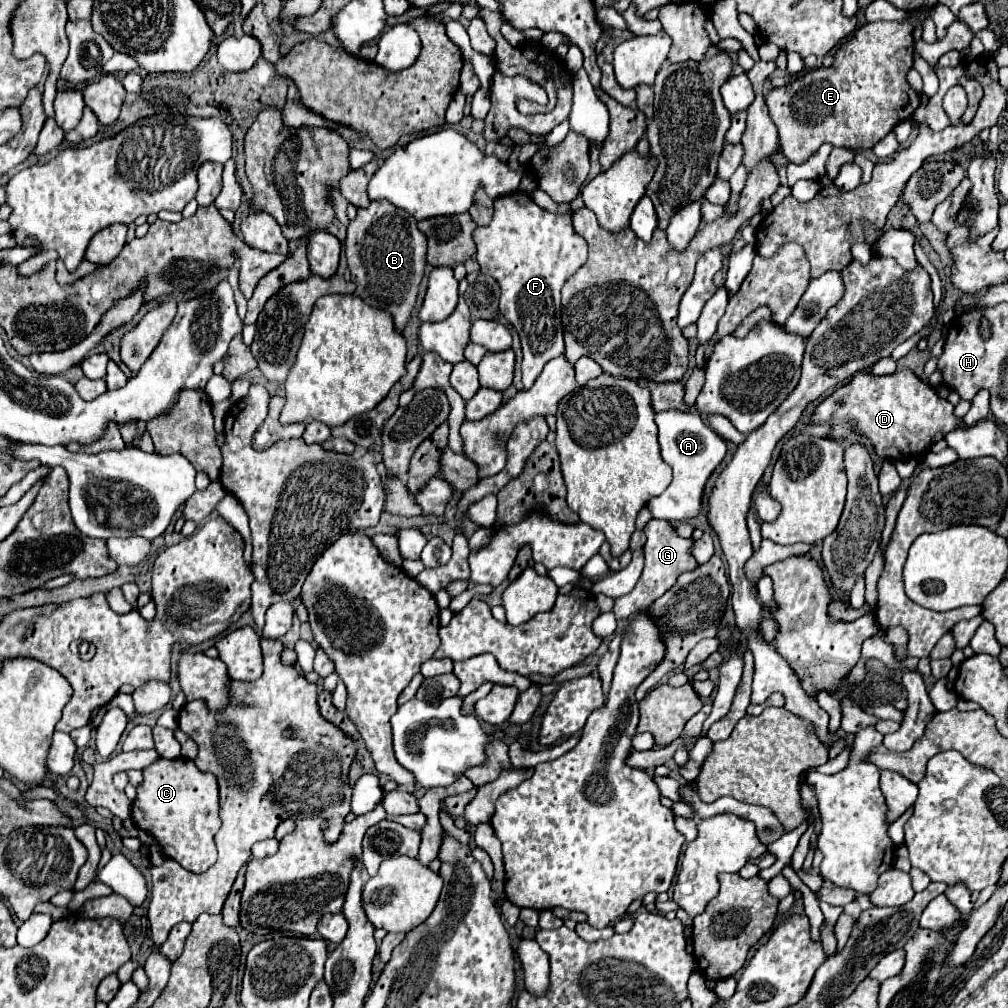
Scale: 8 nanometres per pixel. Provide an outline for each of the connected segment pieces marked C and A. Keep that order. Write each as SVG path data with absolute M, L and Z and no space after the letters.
M179 757L179 759L157 759L149 767L143 769L143 783L137 787L137 799L133 801L131 817L135 825L143 831L149 831L157 837L159 845L163 847L163 853L177 861L181 867L185 867L191 873L203 873L217 861L217 849L215 849L215 833L219 831L219 783L215 775L203 773L195 767L191 759Z
M661 411L655 415L655 423L659 427L659 447L661 457L665 463L673 467L673 481L671 485L657 495L655 499L649 499L647 509L655 519L665 521L685 521L697 517L705 503L703 493L709 477L717 469L717 465L727 455L727 443L705 425L699 413L685 413L685 411Z

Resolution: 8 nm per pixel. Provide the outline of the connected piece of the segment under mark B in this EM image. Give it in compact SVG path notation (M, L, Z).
M385 199L371 201L367 209L357 211L357 217L347 227L345 257L351 279L357 285L355 295L367 305L387 311L395 321L395 329L403 333L411 319L427 265L427 237L419 231L417 221Z

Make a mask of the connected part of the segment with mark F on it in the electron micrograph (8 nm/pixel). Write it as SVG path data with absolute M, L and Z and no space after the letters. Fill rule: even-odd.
M511 193L495 199L495 215L489 225L477 227L473 233L477 243L477 261L485 275L491 275L501 285L501 303L499 311L503 317L515 327L523 345L523 389L529 389L537 375L543 371L545 363L553 357L563 355L563 325L559 319L561 311L561 287L567 283L579 267L587 261L587 241L575 233L571 225L571 215L553 215L541 209L531 195L527 193Z

